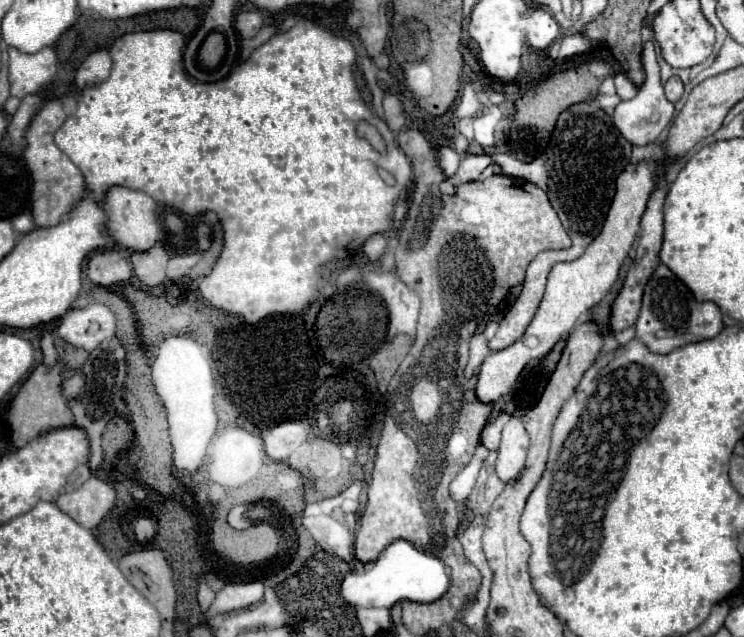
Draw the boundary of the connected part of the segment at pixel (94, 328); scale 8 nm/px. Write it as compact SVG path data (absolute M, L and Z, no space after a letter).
M91 302L85 308L71 308L55 332L75 348L93 350L103 340L115 336L115 316L107 306Z

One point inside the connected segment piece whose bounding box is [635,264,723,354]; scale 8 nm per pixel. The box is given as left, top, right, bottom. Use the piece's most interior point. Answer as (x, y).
(667, 303)

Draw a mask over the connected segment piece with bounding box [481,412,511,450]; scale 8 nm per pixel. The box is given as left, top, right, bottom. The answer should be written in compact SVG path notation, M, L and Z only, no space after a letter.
M501 412L501 414L495 418L493 424L485 426L485 430L483 430L483 434L481 434L481 442L483 442L489 450L497 450L499 440L501 440L501 430L503 430L503 426L507 424L509 418L511 418L511 414Z

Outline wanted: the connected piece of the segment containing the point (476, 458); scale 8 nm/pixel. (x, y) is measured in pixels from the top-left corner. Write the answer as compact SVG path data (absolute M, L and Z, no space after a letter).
M479 444L479 448L475 450L471 462L469 462L469 464L463 468L463 472L451 482L451 496L453 496L453 500L455 500L457 504L463 504L463 500L467 500L467 496L471 494L473 484L475 484L475 480L477 480L477 474L479 474L479 470L481 470L481 466L483 466L483 462L485 462L487 456L489 456L489 450L487 450L483 444Z

